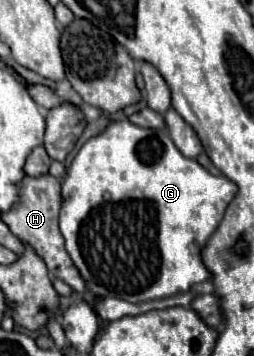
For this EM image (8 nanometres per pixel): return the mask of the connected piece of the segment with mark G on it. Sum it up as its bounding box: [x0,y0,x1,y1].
[61,118,237,304]

